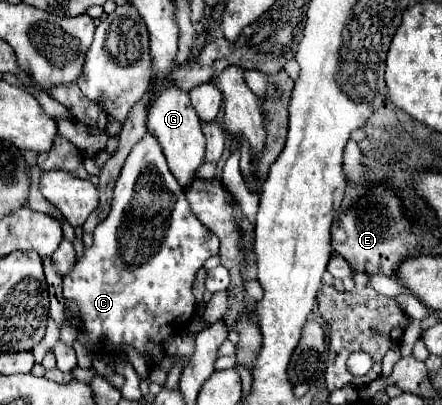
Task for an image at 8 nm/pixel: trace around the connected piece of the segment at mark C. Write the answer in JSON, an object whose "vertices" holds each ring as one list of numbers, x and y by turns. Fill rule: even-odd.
{"vertices":[[149,133,129,153,113,189,111,211,95,227,93,235,97,249,87,251,75,263,73,271,63,277,65,299,75,299,81,305,83,327,89,333,89,339,95,339,99,343,111,341,119,347,133,345,139,353,145,355,149,363,161,361,161,343,169,335,175,335,177,329,187,325,189,319,195,315,195,299,191,293,191,285,197,269,203,267,203,263,211,255,219,253,219,239,207,227,203,227,199,219,189,211,185,189,175,181,173,173,167,167,161,145],[115,237,119,237,121,243,119,251,115,251]]}

